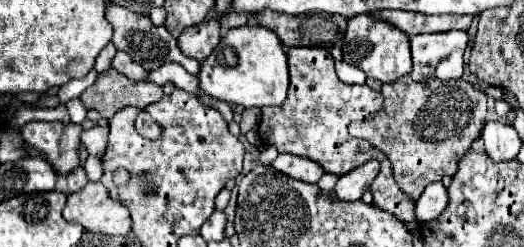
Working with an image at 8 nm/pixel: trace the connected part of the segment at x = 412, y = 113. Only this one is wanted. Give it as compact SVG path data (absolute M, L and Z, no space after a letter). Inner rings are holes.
M400 77L400 81L384 85L382 93L384 111L380 111L378 119L360 123L356 135L368 137L390 159L396 185L416 201L426 185L456 173L458 159L470 149L484 127L486 93L464 79L416 83L412 77Z

